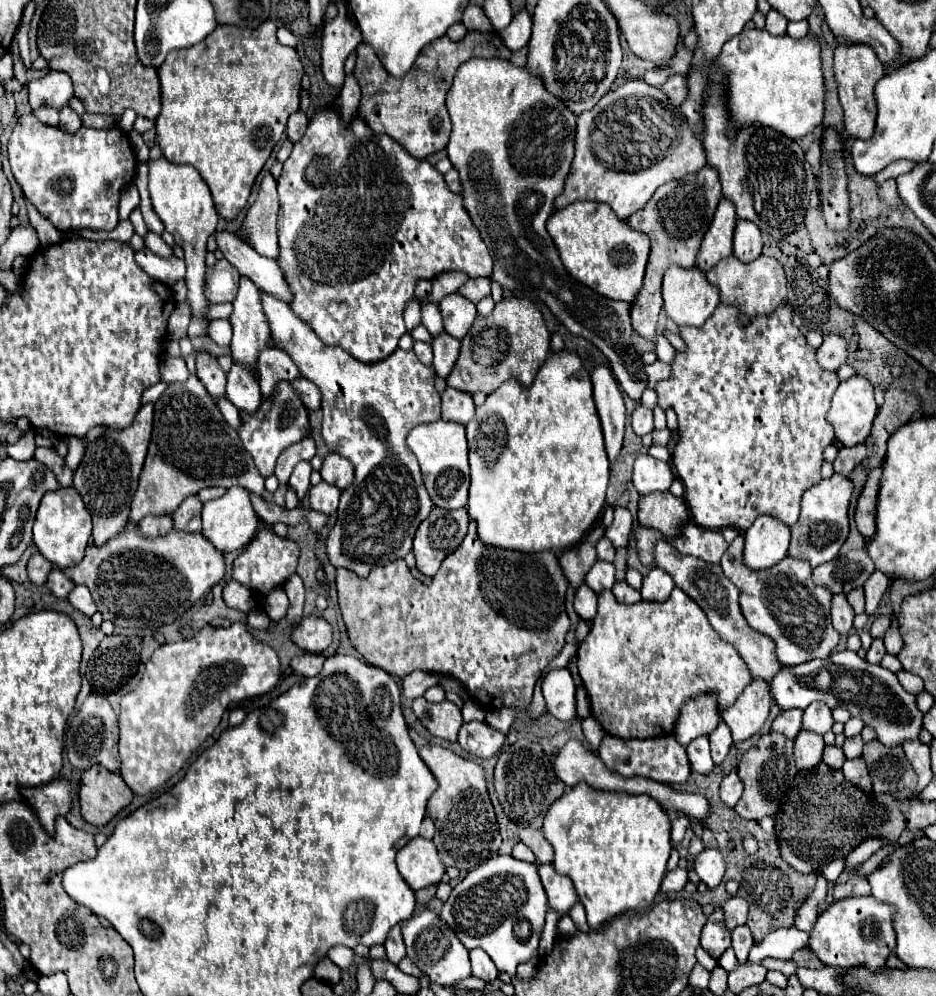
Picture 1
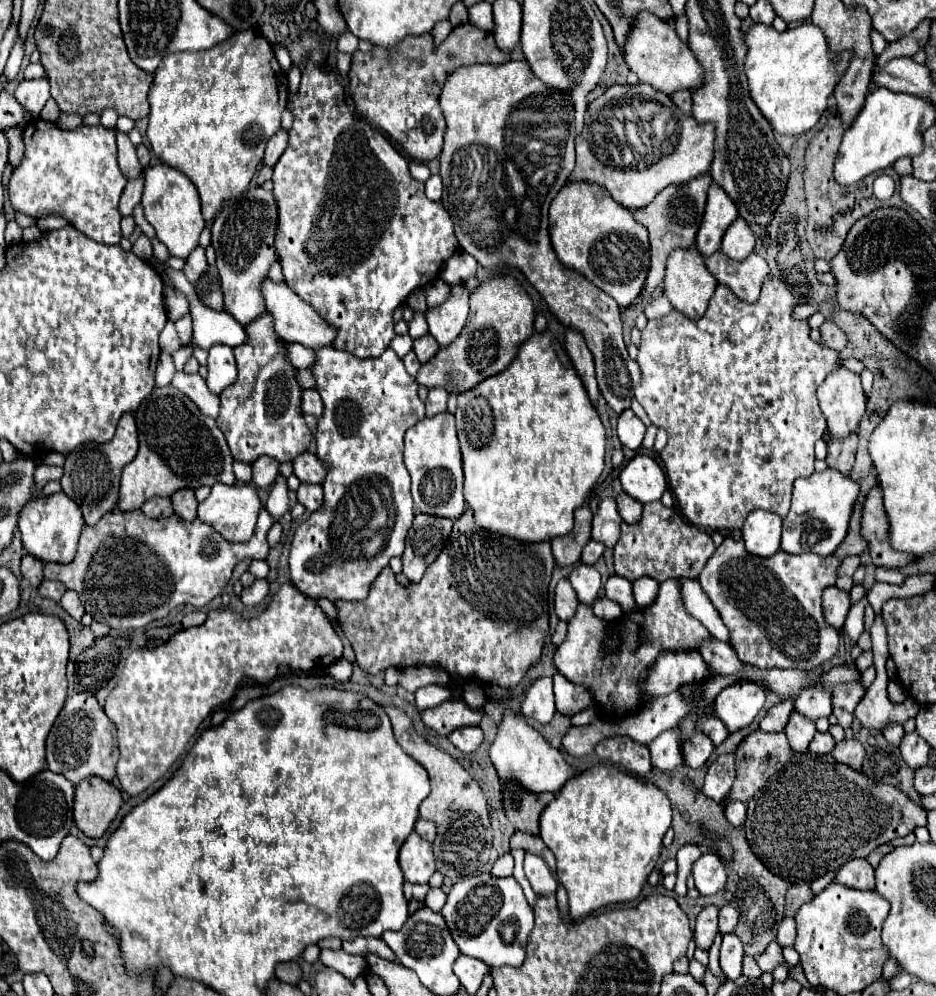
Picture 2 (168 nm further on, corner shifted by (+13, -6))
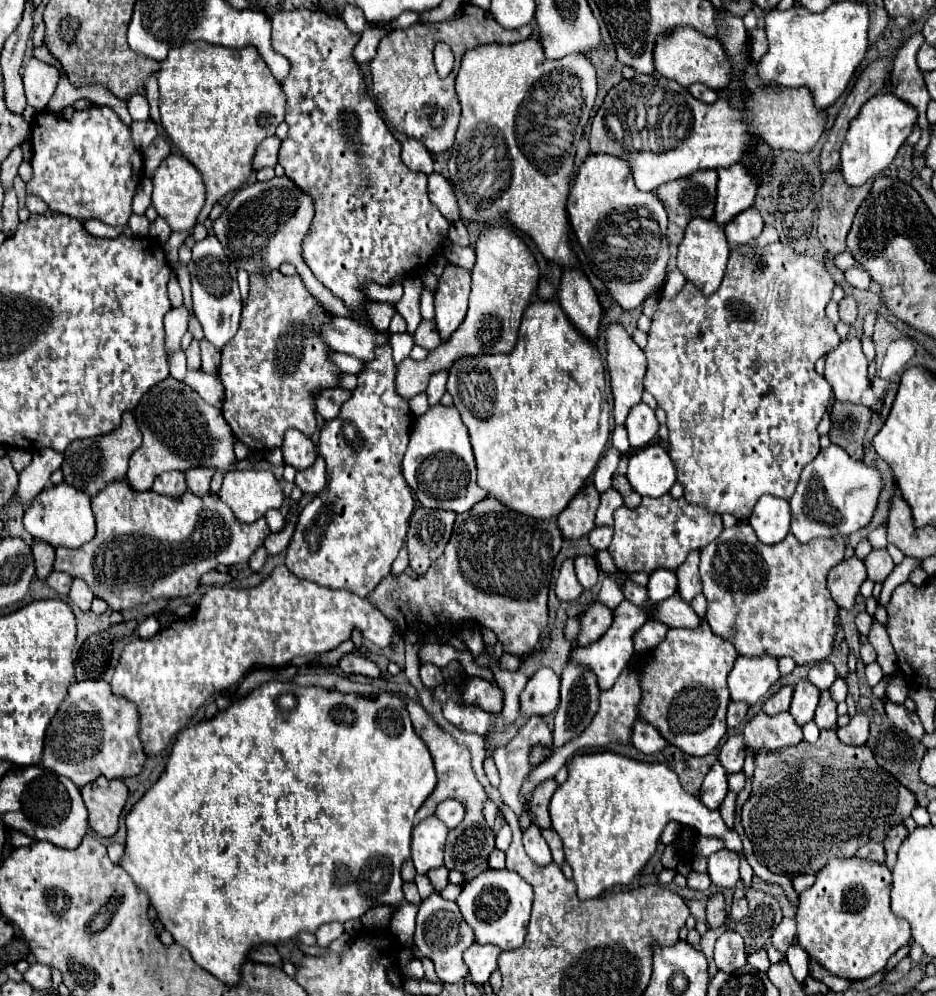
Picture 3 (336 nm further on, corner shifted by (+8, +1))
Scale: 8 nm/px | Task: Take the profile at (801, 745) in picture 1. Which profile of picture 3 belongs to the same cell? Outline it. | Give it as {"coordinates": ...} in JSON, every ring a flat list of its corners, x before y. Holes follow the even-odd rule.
{"coordinates":[[802,678,794,686,790,714,796,718,796,722,800,726,814,718,814,710,816,710,816,702,818,700,820,700,820,692,818,692,818,688,808,678]]}

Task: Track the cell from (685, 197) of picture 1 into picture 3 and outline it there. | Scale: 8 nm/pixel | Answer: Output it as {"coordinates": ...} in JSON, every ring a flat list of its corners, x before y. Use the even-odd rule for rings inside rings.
{"coordinates":[[700,170,696,174,690,174,688,178,680,178,680,180,674,180,674,182,666,182,666,184,662,184,656,190,656,194,664,202,664,208,668,210,668,240,670,240,670,244,682,242,686,226,696,216,702,216,702,218,712,218,714,216,716,182,718,182,716,170]]}

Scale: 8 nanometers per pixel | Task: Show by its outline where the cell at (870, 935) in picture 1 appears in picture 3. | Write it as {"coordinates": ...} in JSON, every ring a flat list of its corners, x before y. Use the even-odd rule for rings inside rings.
{"coordinates":[[830,858,816,874,816,882,800,894,798,940,800,946,828,972,862,980,886,968,888,958,910,940,910,926,890,908,892,872,870,858]]}

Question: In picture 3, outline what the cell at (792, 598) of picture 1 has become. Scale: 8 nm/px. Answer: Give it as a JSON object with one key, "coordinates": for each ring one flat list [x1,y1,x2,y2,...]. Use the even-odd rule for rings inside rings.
{"coordinates":[[748,522,724,528,718,542,712,540,700,552,702,594,706,596,706,620,714,634,728,638,738,654,792,656,796,664,828,658,836,634,836,604,830,598,826,576,844,558,846,540,818,538,802,544,788,534,778,544,762,544]]}

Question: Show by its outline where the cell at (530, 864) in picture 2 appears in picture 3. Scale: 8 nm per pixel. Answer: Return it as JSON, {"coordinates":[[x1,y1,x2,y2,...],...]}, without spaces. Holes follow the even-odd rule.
{"coordinates":[[536,822,530,824,530,828,524,832,524,850,530,854,530,858,538,864,538,866,548,866,552,862,550,858,550,848,546,844,546,840,540,834,540,826]]}

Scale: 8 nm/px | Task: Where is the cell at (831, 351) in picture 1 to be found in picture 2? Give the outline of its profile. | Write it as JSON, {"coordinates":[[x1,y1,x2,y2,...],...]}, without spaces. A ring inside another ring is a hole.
{"coordinates":[[825,321,821,325,821,347,829,347,829,349,835,349,835,351,841,351,847,343,845,339,845,333,831,321]]}

